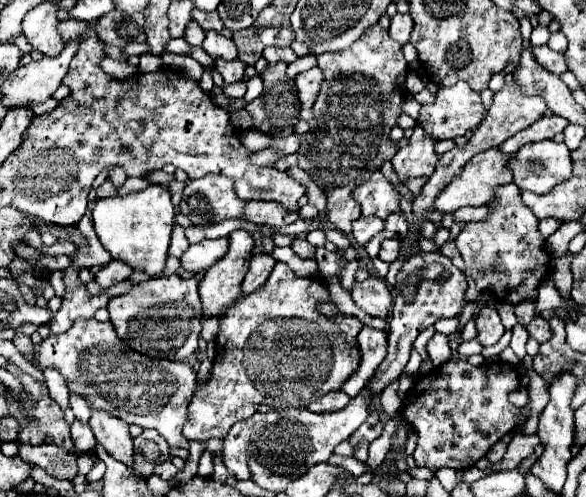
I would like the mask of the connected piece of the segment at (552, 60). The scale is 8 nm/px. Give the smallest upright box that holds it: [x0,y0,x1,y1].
[532,45,568,75]

